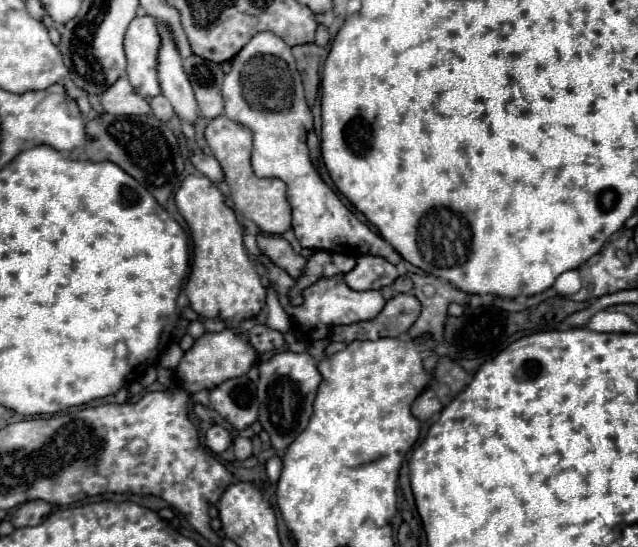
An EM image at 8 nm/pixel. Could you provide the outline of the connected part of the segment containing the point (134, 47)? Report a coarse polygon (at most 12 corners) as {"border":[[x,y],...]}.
{"border":[[152,16],[134,18],[124,36],[128,80],[158,96],[160,36]]}

